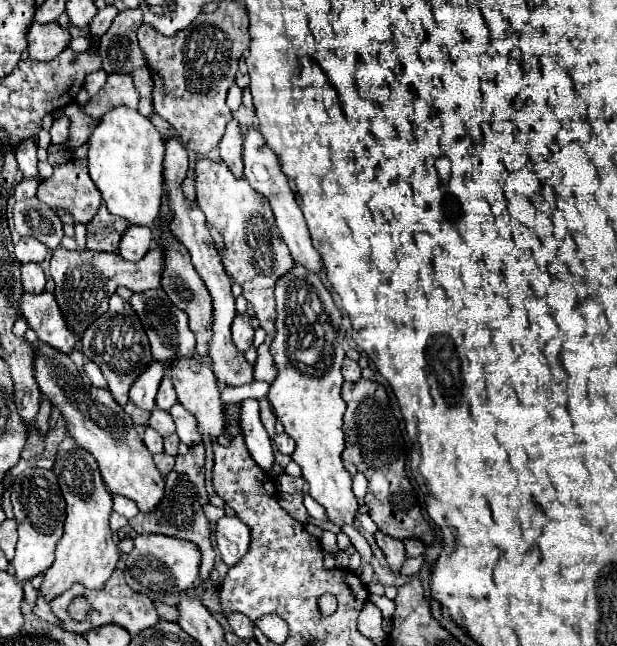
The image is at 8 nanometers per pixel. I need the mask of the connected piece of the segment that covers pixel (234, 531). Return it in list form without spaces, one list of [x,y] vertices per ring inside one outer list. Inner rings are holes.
[[[223,516],[217,520],[213,532],[221,560],[227,566],[237,564],[237,560],[241,560],[241,556],[249,548],[249,540],[251,540],[249,528],[237,516]]]

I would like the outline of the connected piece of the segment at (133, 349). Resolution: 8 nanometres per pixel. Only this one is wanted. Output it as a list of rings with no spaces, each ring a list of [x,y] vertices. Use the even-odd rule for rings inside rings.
[[[113,294],[109,300],[109,310],[85,330],[81,342],[81,352],[101,368],[103,376],[109,382],[109,392],[121,406],[125,406],[133,380],[143,372],[145,366],[149,366],[149,360],[153,360],[149,340],[137,312],[119,294]]]

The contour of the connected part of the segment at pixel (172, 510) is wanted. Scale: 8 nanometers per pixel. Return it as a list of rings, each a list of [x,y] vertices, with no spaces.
[[[203,444],[191,446],[187,454],[179,454],[175,468],[167,476],[165,482],[165,496],[161,504],[151,512],[151,514],[137,514],[135,518],[129,520],[129,526],[143,534],[143,532],[155,532],[155,534],[165,534],[165,536],[175,536],[183,540],[191,540],[199,546],[201,550],[201,578],[207,580],[209,572],[213,570],[213,558],[215,552],[211,548],[211,528],[209,522],[203,514],[203,506],[209,504],[209,496],[205,490],[205,476],[203,476],[203,466],[205,466],[205,448]]]

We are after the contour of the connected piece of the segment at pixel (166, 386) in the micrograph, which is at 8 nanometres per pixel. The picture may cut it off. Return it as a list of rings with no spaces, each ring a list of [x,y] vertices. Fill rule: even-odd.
[[[165,376],[165,378],[161,380],[161,386],[159,386],[159,392],[157,392],[155,404],[157,404],[157,408],[161,408],[161,410],[169,410],[173,404],[177,404],[177,394],[175,394],[175,388],[173,388],[169,376]]]

